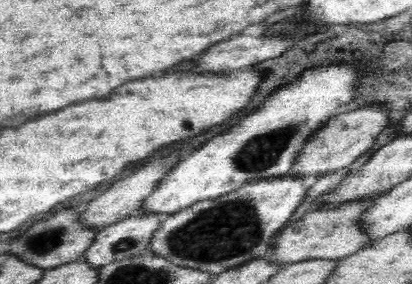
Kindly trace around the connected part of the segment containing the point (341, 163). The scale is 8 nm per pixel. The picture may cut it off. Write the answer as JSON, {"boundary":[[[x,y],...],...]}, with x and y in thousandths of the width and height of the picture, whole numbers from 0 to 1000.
{"boundary":[[[893,366],[796,419],[779,454],[760,465],[745,486],[699,616],[714,627],[772,623],[796,602],[840,592],[847,577],[867,567],[876,542],[903,521],[913,482],[927,458],[934,458],[944,426],[942,391],[930,366]]]}

